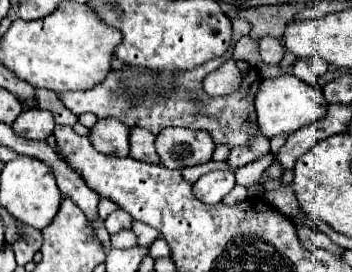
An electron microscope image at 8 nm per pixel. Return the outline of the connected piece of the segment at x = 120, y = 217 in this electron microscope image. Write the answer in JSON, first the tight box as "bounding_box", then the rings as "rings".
{"bounding_box":[104,209,134,235],"rings":[[[116,209],[114,213],[108,215],[108,219],[104,221],[106,223],[106,229],[110,235],[122,231],[122,229],[132,229],[132,223],[134,223],[134,217],[130,213],[126,213],[124,209]]]}

